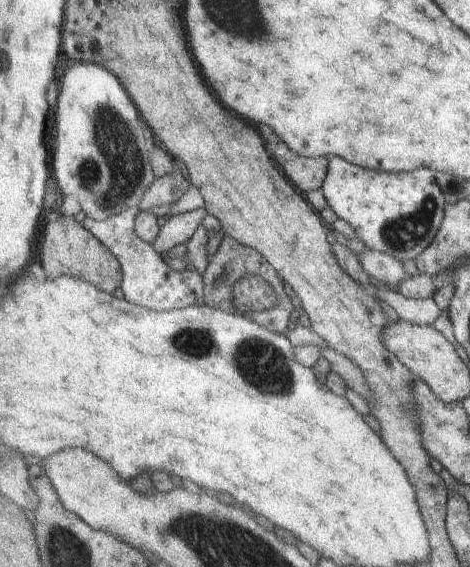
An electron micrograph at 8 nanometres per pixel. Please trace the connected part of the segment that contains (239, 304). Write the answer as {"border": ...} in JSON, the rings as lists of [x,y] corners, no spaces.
{"border":[[[248,275],[234,286],[234,305],[238,314],[245,315],[252,311],[266,311],[278,305],[278,295],[270,289],[268,281],[258,275]]]}

